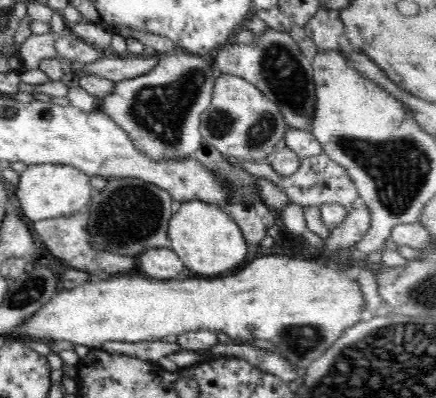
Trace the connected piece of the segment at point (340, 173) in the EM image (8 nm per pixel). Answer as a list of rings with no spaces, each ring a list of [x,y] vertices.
[[[324,153],[318,156],[300,157],[300,168],[292,174],[282,178],[281,188],[292,203],[302,207],[320,207],[336,203],[344,208],[352,208],[352,202],[360,197],[356,184],[350,175],[340,167],[336,161]]]

